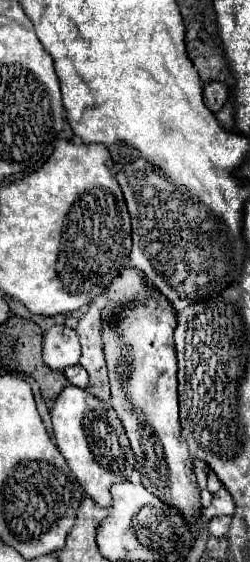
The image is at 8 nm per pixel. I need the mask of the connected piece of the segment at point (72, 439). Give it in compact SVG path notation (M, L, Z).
M68 385L52 405L52 429L56 445L62 451L72 473L80 481L84 493L100 507L110 507L110 487L120 481L128 481L132 471L136 471L136 459L126 437L124 425L118 419L116 411L90 395L86 389Z

